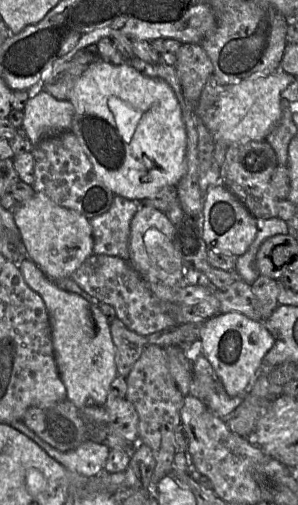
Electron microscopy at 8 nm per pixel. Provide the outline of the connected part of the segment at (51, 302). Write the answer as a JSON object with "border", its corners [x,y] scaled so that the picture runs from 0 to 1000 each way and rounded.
{"border":[[[77,513],[64,533],[91,564],[151,602],[171,650],[178,703],[221,768],[225,790],[265,810],[349,804],[369,762],[396,745],[366,636],[326,606],[268,584],[198,572],[101,513]]]}

